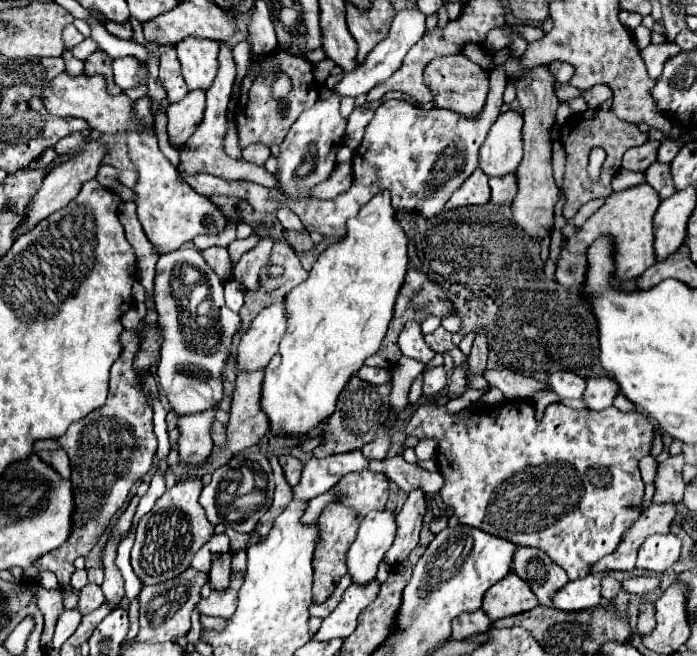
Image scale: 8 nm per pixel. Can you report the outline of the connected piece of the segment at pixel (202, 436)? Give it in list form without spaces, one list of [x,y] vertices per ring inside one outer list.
[[[213,411],[183,415],[177,421],[179,441],[179,465],[201,465],[205,457],[209,457],[209,449],[213,449],[211,441],[211,421],[215,419]]]

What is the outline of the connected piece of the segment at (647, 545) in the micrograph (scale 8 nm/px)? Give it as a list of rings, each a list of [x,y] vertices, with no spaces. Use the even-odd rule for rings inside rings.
[[[667,533],[667,535],[649,537],[639,549],[635,567],[649,571],[649,573],[663,573],[673,563],[677,563],[679,551],[681,551],[681,541],[677,537],[675,539],[669,539],[669,537],[675,537],[675,535]]]

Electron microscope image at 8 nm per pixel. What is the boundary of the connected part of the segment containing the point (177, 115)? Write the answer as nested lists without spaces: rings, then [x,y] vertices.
[[[193,91],[179,103],[167,107],[167,133],[173,147],[185,145],[193,135],[195,125],[201,123],[201,113],[205,111],[205,93]]]

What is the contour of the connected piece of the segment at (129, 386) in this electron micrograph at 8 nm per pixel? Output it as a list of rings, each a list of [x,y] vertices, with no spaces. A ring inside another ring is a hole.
[[[123,331],[121,333],[121,355],[111,367],[111,379],[109,379],[109,395],[107,401],[99,407],[93,409],[85,419],[73,423],[67,433],[57,439],[63,449],[67,449],[67,455],[71,459],[71,485],[73,485],[73,501],[75,501],[75,511],[71,517],[71,535],[69,539],[55,551],[49,551],[47,555],[41,555],[31,569],[23,571],[27,579],[37,579],[41,571],[51,571],[57,575],[61,585],[67,585],[71,579],[71,573],[75,571],[73,561],[77,557],[87,557],[89,551],[97,545],[101,535],[105,533],[111,517],[117,513],[117,509],[125,503],[131,487],[141,481],[141,477],[151,469],[153,455],[157,451],[157,437],[153,433],[153,409],[145,407],[147,395],[137,387],[137,375],[133,371],[133,357],[139,349],[139,335],[135,331]]]

